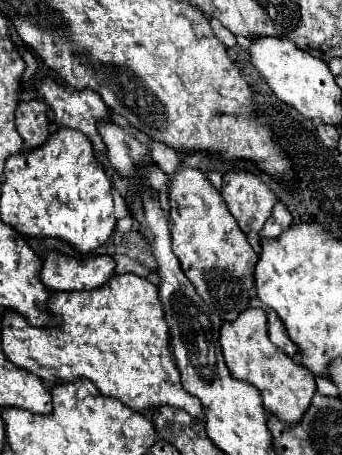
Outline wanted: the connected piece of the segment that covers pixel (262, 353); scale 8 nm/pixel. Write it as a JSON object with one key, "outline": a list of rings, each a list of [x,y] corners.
{"outline":[[[248,308],[234,322],[224,324],[220,330],[220,344],[230,374],[256,386],[262,392],[264,408],[270,414],[288,424],[298,424],[304,418],[316,392],[314,376],[304,372],[300,364],[296,364],[288,354],[268,340],[268,322],[264,310]]]}

